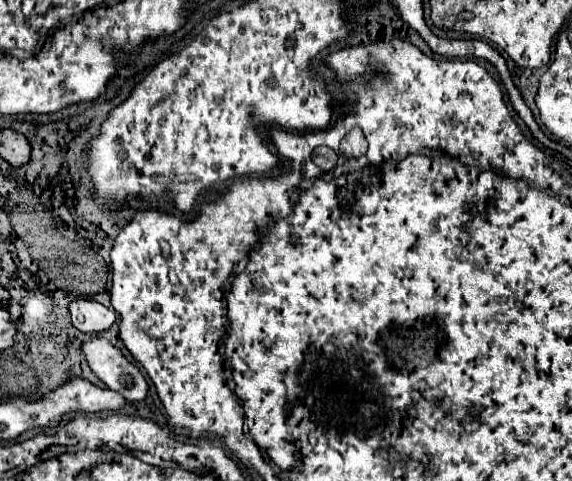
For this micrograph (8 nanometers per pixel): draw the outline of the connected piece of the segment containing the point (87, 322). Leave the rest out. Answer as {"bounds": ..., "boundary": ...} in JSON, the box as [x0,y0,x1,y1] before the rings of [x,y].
{"bounds":[70,300,116,332],"boundary":[[[74,300],[70,302],[70,320],[80,332],[100,332],[112,326],[116,314],[96,300]]]}

